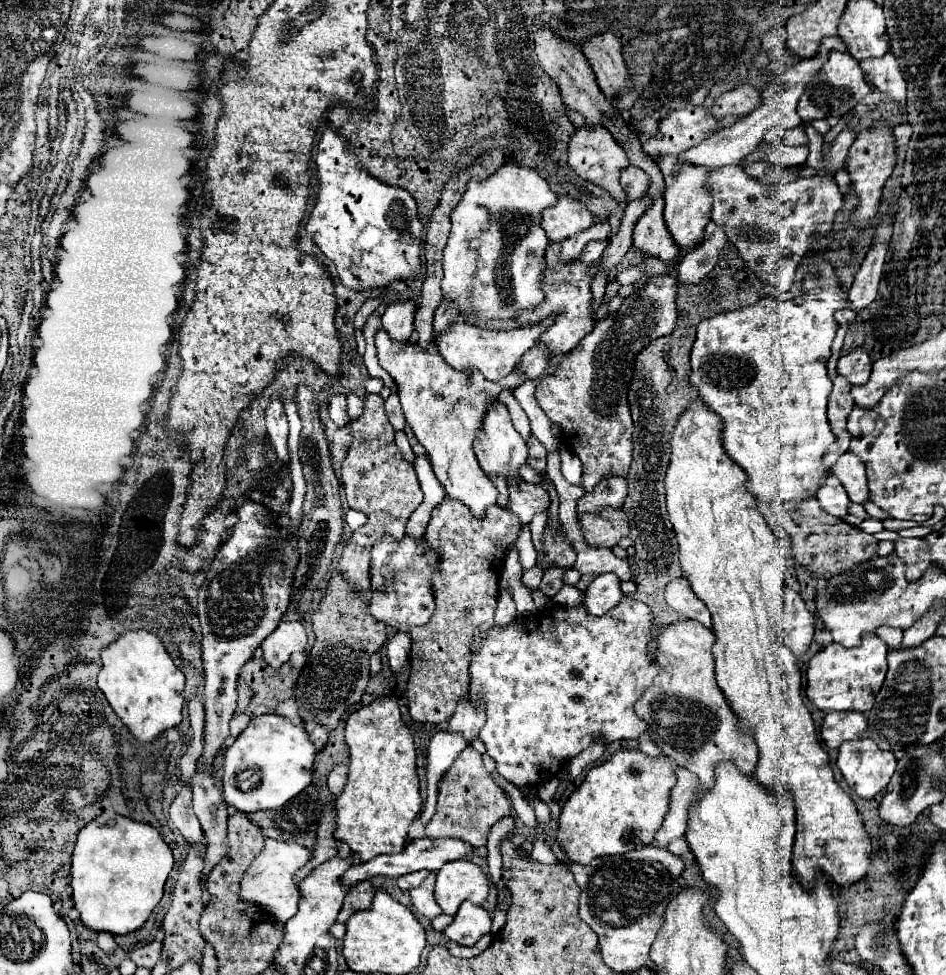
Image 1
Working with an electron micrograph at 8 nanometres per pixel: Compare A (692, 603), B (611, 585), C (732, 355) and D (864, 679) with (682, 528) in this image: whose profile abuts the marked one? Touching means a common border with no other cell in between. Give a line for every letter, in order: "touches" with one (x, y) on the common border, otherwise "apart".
A: touches (699, 598)
B: apart
C: touches (725, 448)
D: touches (804, 687)

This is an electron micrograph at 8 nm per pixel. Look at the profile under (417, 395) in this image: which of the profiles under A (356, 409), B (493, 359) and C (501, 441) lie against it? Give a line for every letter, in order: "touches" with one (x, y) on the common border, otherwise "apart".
A: apart
B: touches (473, 370)
C: touches (475, 443)

